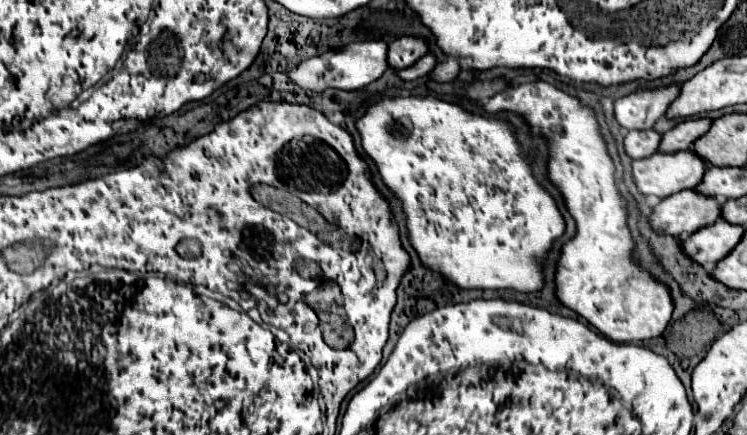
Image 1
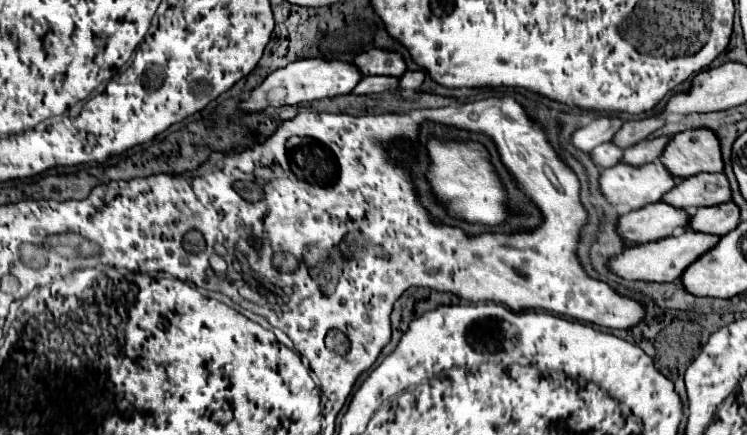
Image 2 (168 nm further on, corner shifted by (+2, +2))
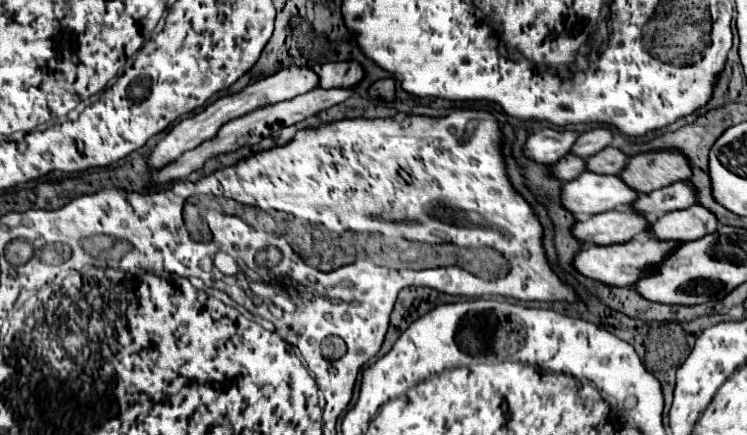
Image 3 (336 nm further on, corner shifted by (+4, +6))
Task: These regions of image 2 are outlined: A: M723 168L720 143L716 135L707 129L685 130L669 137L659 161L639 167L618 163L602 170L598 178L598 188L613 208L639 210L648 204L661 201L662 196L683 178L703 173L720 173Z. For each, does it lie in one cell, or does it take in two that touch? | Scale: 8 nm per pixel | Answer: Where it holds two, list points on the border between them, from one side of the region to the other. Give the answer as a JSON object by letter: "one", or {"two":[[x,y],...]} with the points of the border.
{"A":{"two":[[659,161],[668,174],[677,182]]}}

